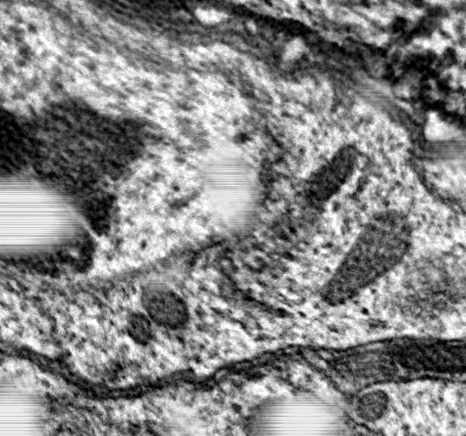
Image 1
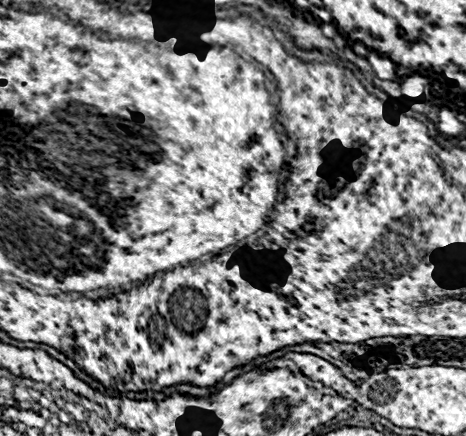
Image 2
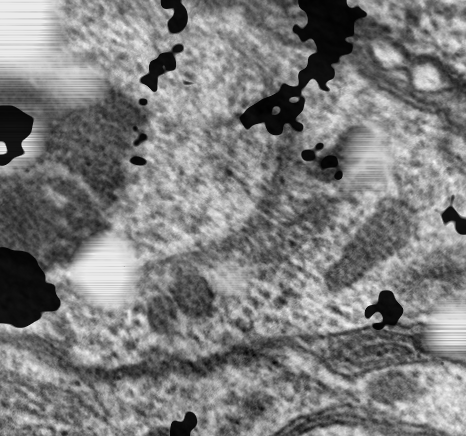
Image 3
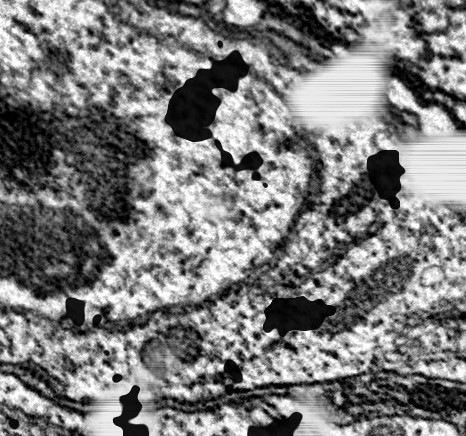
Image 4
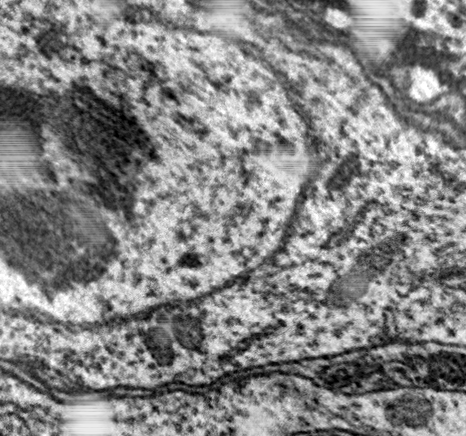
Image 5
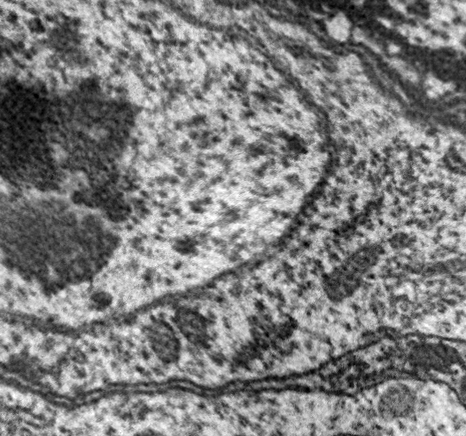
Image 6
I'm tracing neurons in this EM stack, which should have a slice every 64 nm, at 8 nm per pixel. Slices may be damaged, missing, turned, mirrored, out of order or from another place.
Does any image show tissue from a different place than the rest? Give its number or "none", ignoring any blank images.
none

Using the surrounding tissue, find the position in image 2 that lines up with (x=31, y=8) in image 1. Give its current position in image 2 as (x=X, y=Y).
(x=45, y=29)

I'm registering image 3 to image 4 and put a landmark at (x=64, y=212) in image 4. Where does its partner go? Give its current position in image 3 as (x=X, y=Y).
(x=60, y=183)

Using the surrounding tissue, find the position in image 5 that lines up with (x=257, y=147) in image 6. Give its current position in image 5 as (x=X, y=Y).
(x=251, y=148)

